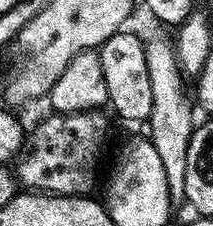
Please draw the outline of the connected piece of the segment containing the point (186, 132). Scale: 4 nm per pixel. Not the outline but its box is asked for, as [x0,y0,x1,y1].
[145,37,195,199]

